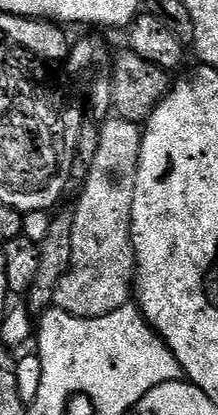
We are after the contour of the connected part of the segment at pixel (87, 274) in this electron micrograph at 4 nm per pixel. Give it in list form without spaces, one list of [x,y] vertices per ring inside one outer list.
[[[117,117],[107,118],[101,124],[101,128],[100,149],[96,149],[96,157],[81,184],[82,196],[78,199],[78,208],[73,208],[72,211],[74,217],[72,261],[56,289],[53,302],[53,306],[59,307],[64,313],[72,313],[81,319],[104,317],[108,313],[116,313],[116,309],[127,306],[131,302],[132,288],[136,283],[136,256],[130,226],[143,128],[132,121],[124,121]]]

